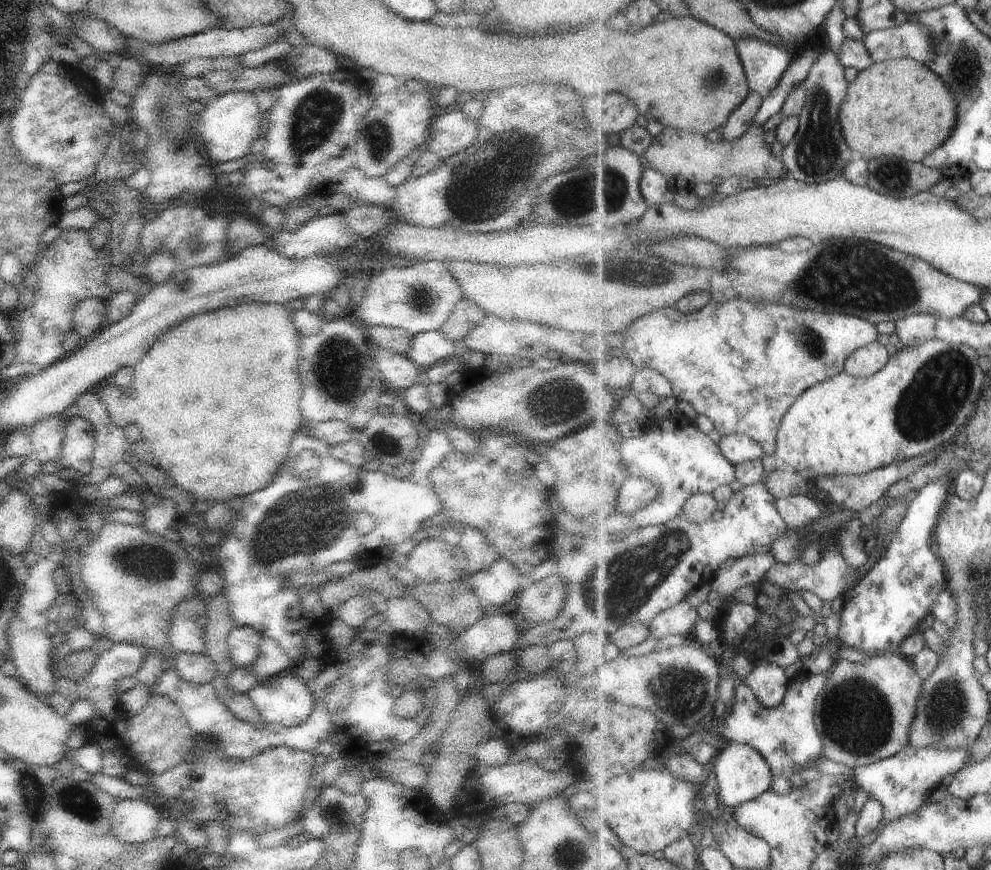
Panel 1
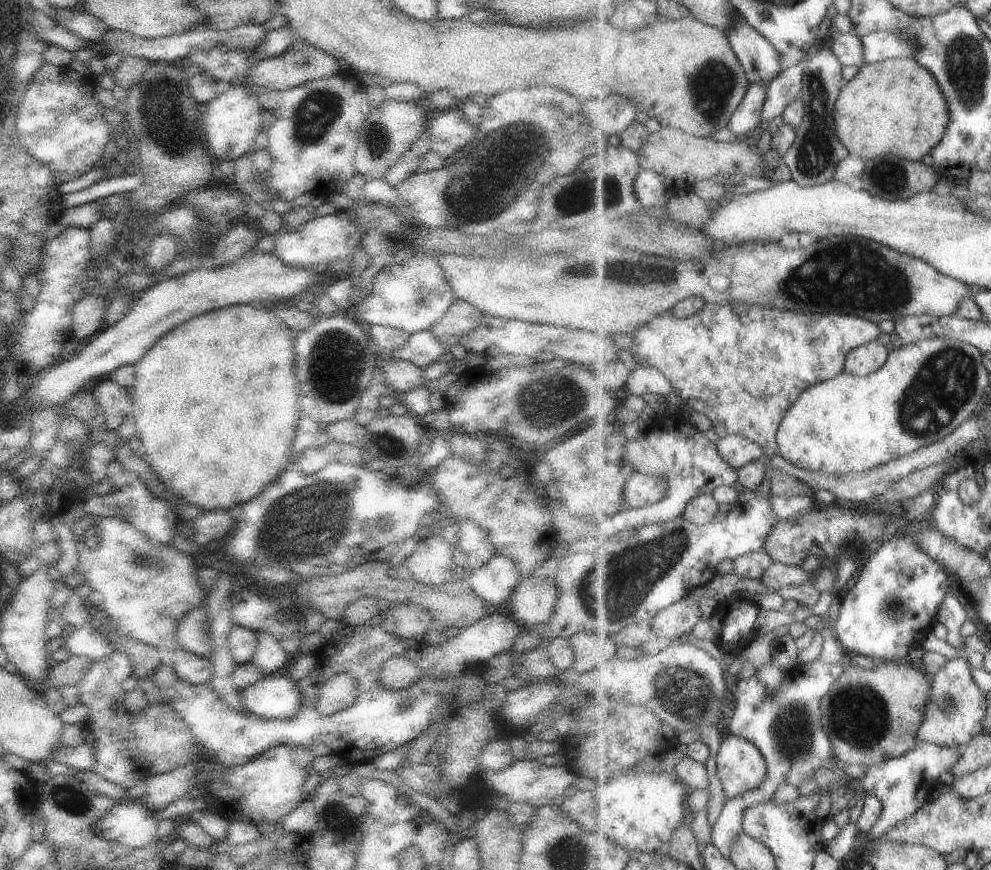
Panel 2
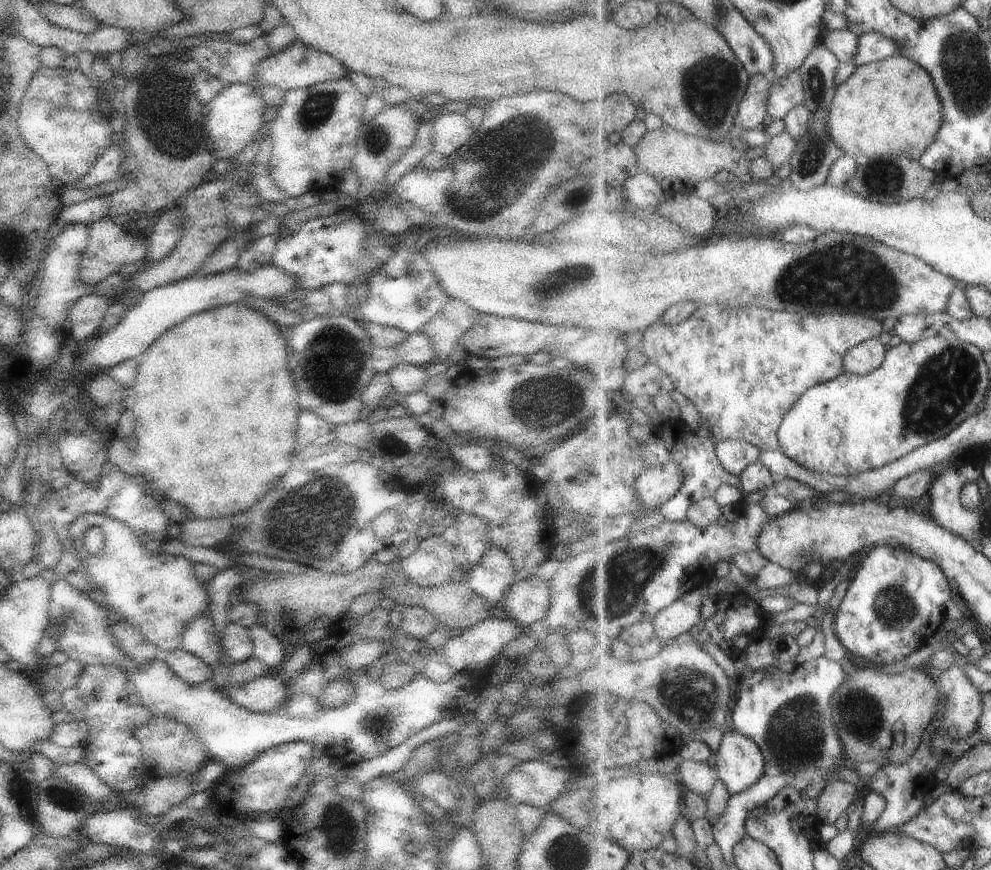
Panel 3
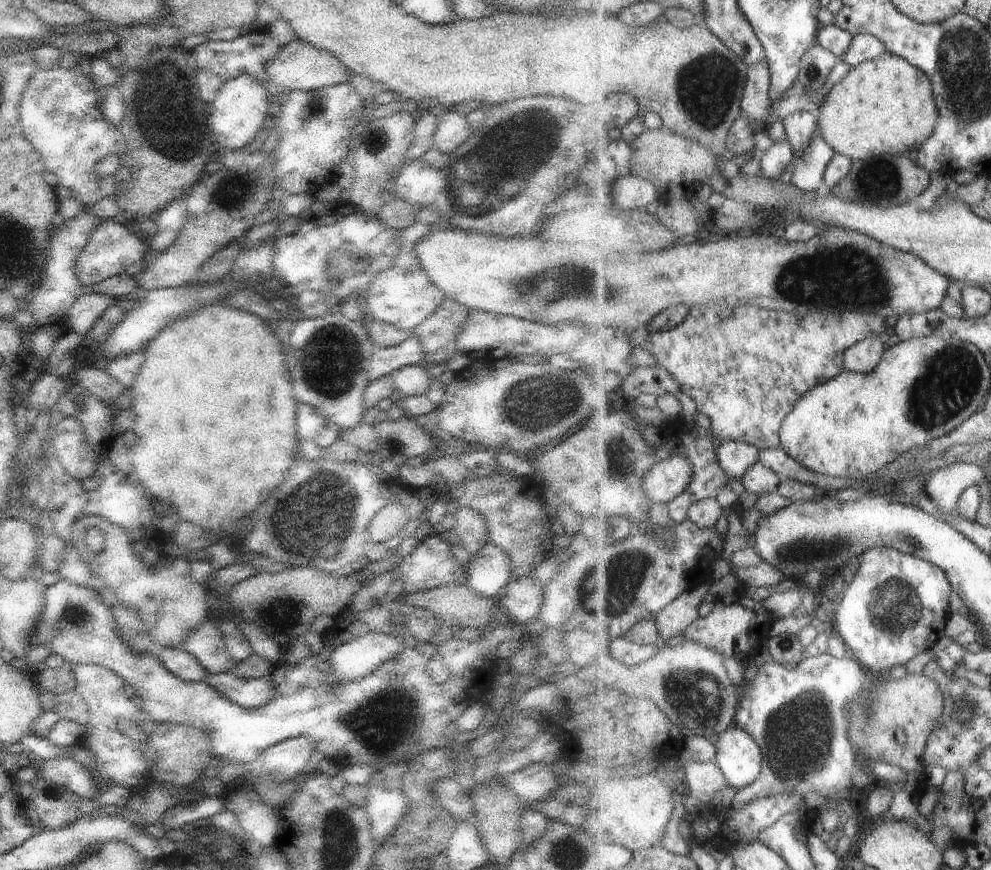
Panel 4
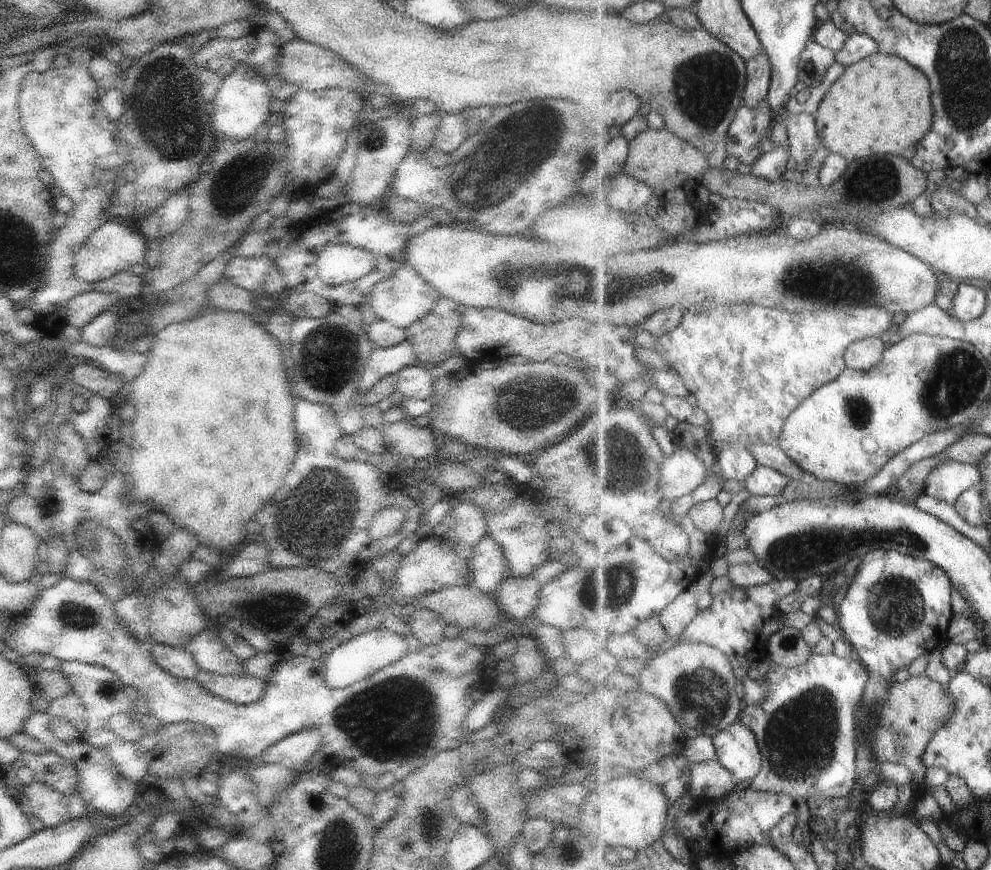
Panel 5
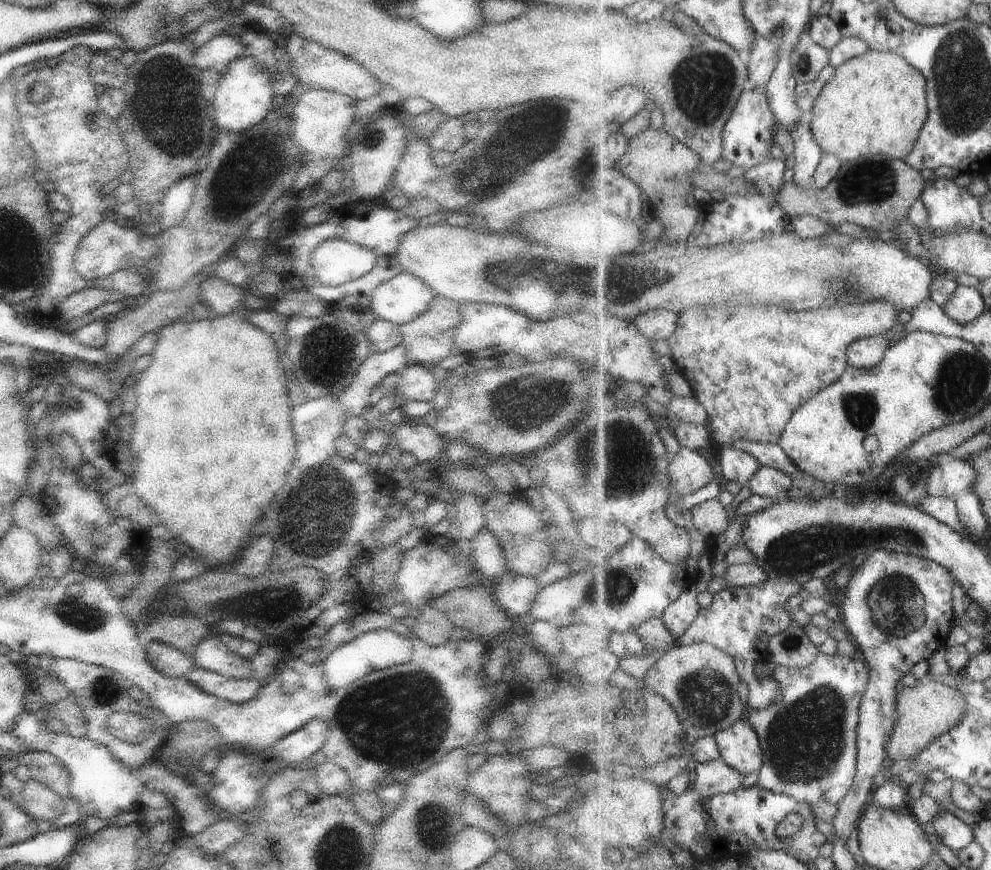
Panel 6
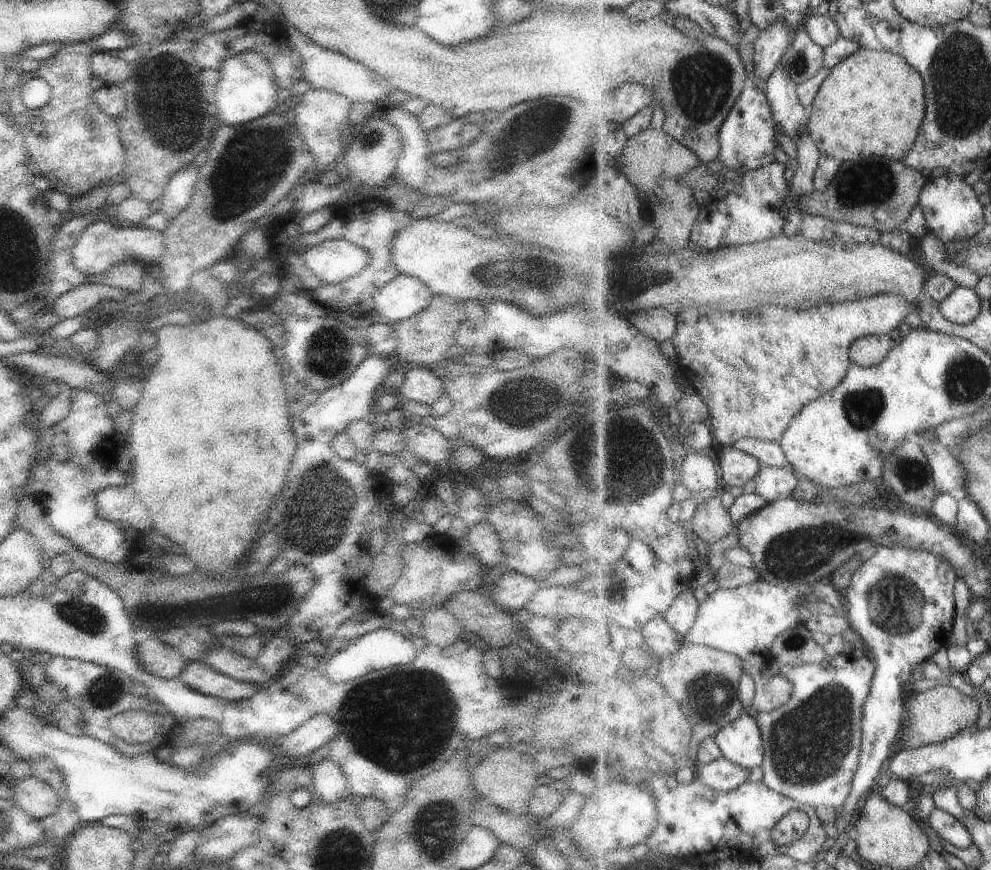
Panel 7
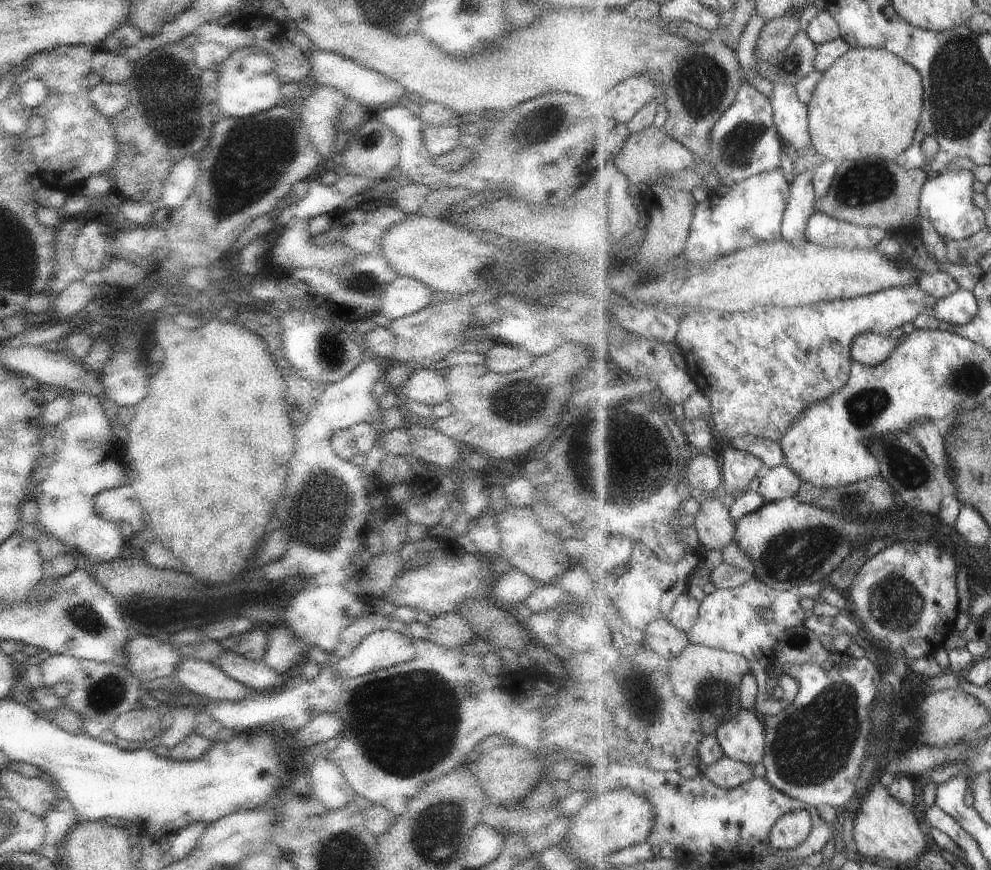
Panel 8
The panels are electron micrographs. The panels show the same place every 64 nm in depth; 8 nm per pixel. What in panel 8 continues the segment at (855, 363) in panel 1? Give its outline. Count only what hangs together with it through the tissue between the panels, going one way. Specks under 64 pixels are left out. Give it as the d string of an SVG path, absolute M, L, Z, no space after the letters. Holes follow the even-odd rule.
M864 332L853 341L852 358L860 363L875 366L884 363L900 342L901 340L895 340L888 335Z

